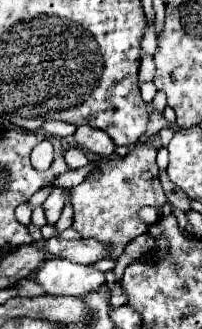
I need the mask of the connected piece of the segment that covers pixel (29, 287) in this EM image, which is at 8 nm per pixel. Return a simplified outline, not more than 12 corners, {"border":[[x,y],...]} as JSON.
{"border":[[21,279],[17,285],[21,297],[43,295],[33,279]]}

